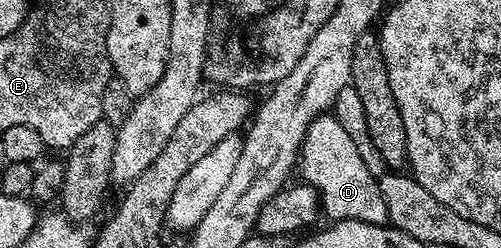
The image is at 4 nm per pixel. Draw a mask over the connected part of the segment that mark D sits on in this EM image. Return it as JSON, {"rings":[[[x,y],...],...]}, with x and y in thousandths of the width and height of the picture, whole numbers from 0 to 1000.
{"rings":[[[637,464],[619,504],[607,581],[599,593],[595,706],[639,790],[639,831],[645,863],[657,867],[657,887],[713,883],[760,907],[776,895],[770,810],[756,770],[752,710],[731,681],[731,649],[723,649],[715,585],[707,585],[707,565],[691,540],[691,520],[675,504],[669,464]]]}

